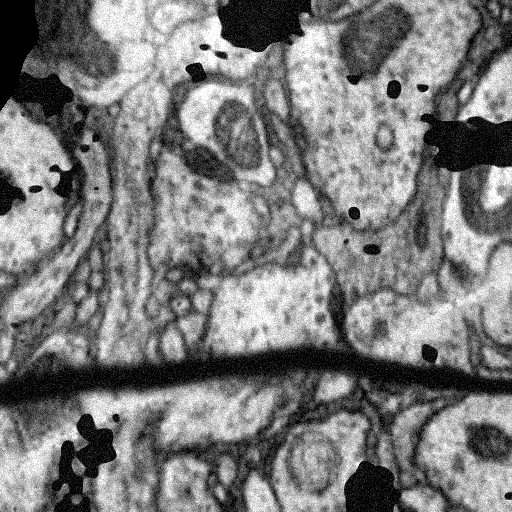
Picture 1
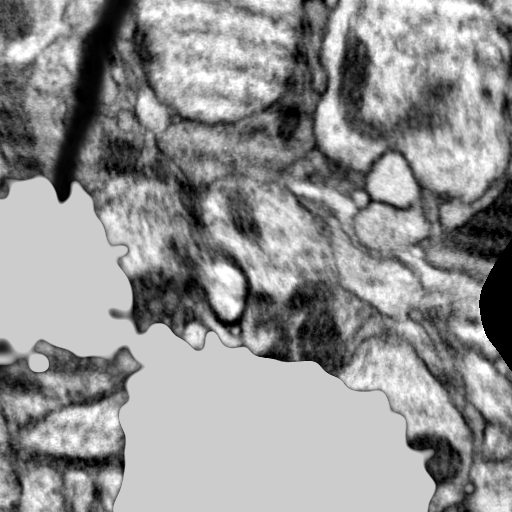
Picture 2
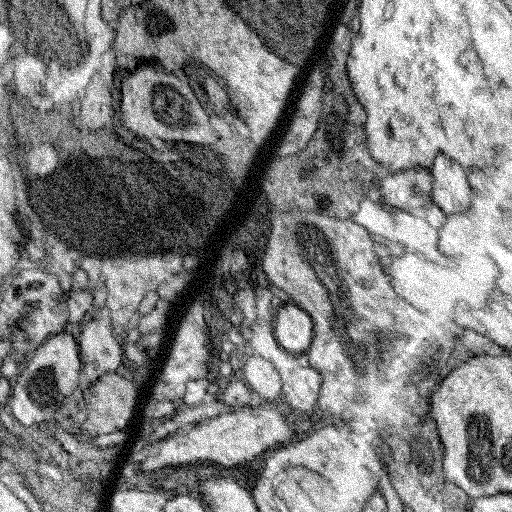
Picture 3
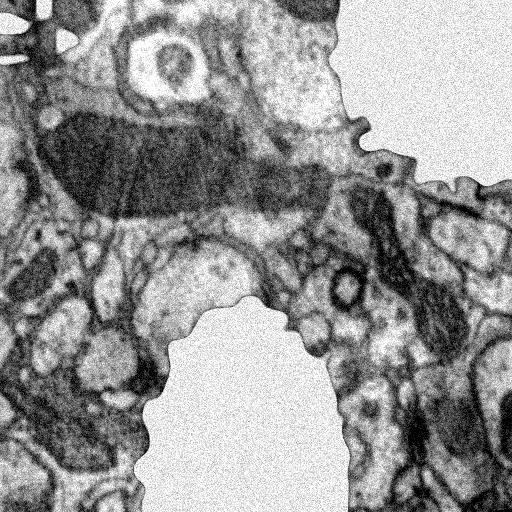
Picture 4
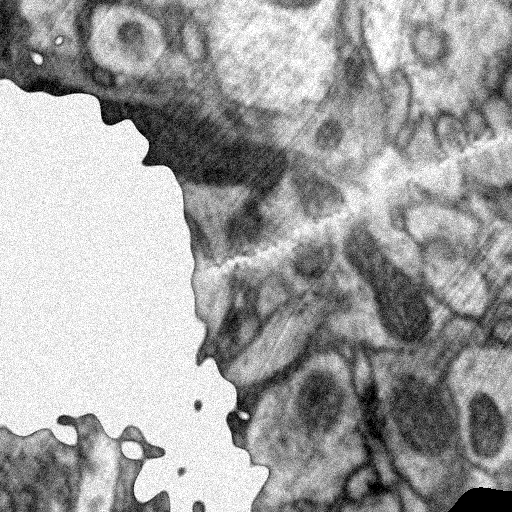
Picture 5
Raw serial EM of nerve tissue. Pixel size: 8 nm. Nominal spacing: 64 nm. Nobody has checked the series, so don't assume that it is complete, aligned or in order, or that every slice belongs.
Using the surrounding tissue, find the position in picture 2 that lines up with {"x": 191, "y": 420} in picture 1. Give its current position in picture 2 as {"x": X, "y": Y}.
{"x": 43, "y": 439}

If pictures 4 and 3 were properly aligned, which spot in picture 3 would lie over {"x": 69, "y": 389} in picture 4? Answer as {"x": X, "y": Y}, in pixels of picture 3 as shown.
{"x": 50, "y": 436}

